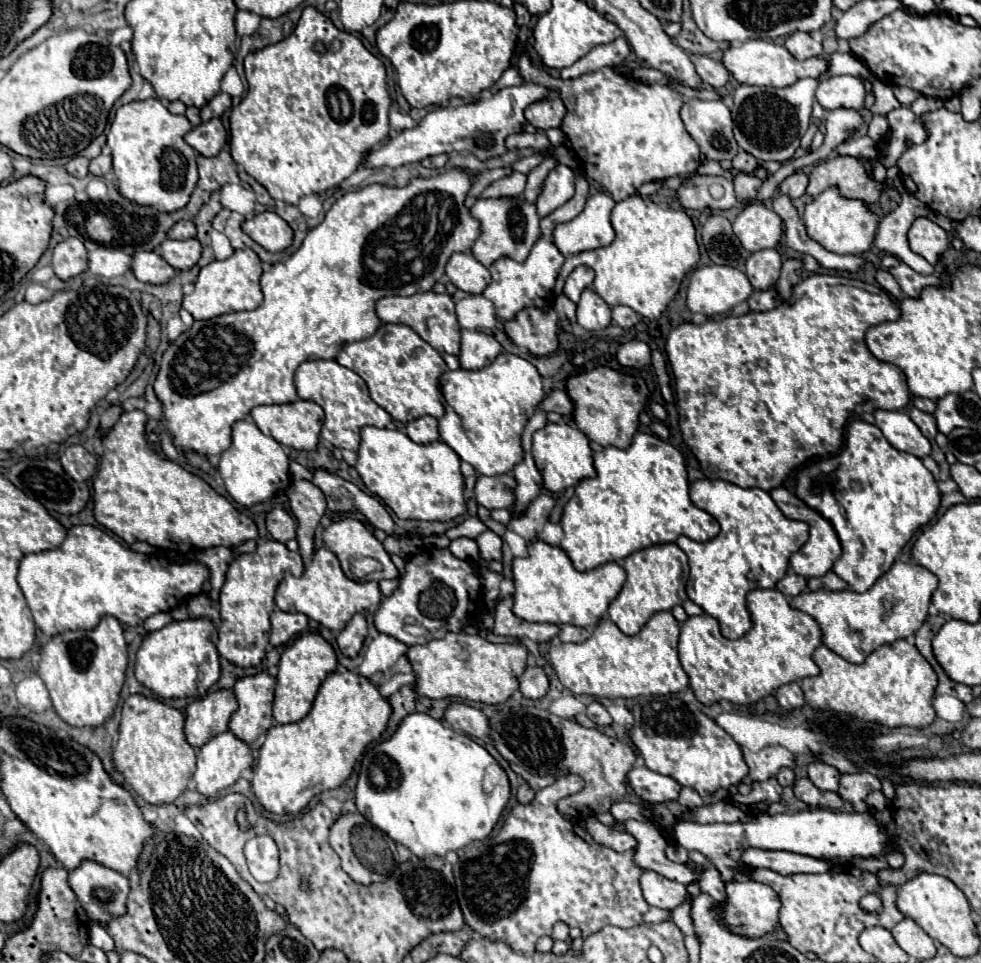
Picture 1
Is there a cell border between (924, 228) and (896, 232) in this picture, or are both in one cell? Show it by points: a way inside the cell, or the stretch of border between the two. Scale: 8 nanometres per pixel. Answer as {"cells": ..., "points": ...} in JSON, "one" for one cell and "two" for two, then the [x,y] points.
{"cells":"two","points":[[927,217],[920,217],[912,223],[907,234],[907,240],[910,249],[914,253],[921,255],[928,263],[935,266]]}

